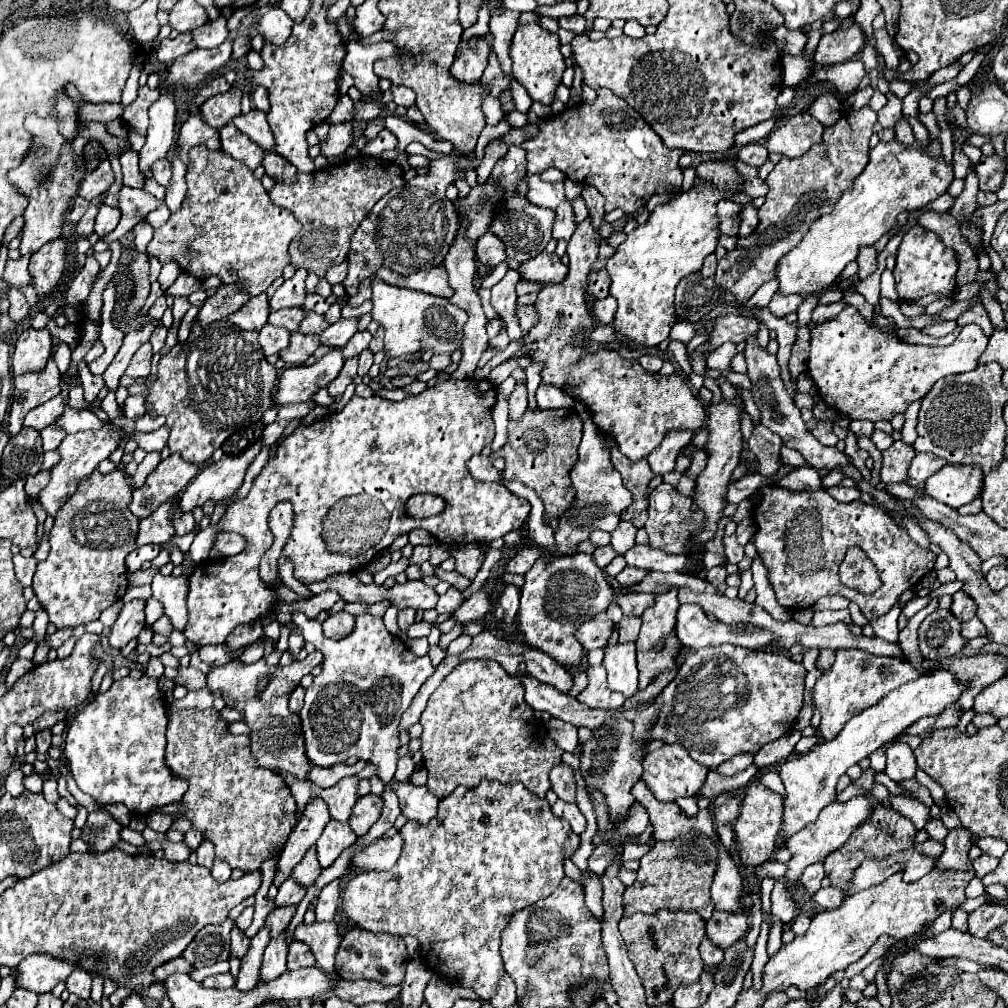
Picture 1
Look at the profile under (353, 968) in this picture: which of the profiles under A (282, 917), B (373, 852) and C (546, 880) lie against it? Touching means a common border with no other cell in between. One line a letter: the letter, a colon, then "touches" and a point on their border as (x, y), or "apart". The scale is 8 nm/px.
A: apart
B: apart
C: touches (377, 932)

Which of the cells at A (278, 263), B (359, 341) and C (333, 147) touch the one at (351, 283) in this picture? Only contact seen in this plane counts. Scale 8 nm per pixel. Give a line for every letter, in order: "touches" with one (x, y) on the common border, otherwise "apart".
A: apart
B: apart
C: apart

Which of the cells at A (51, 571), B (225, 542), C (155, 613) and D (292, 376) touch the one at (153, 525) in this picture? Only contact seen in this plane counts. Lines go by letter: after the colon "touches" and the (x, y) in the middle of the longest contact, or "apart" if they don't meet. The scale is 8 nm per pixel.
A: touches (137, 533)
B: apart
C: apart
D: apart

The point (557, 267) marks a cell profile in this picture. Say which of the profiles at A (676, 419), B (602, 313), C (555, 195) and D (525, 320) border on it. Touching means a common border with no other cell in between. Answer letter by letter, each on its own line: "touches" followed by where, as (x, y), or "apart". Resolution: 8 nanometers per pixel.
A: touches (561, 281)
B: apart
C: apart
D: apart

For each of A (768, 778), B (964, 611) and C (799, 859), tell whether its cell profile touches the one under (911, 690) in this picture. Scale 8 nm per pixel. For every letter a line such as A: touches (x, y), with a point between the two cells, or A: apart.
A: touches (782, 781)
B: apart
C: touches (802, 828)

